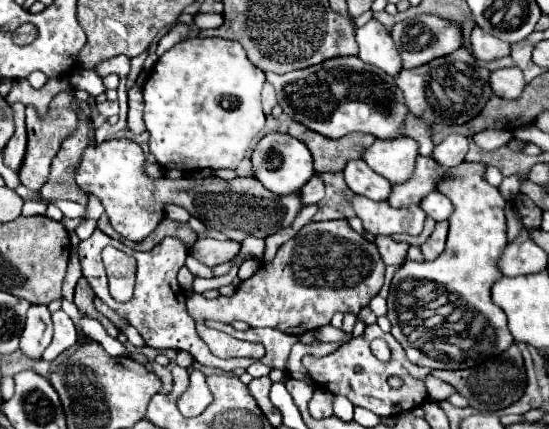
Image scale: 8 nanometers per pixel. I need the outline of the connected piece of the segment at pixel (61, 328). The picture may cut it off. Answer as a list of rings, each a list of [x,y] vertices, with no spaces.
[[[61,309],[55,311],[51,315],[51,319],[53,319],[55,335],[53,335],[51,345],[43,353],[43,359],[47,359],[47,361],[53,361],[55,357],[59,357],[63,351],[67,351],[69,347],[73,347],[77,343],[75,325],[73,325],[73,321],[69,319],[69,315],[65,311],[61,311]]]

